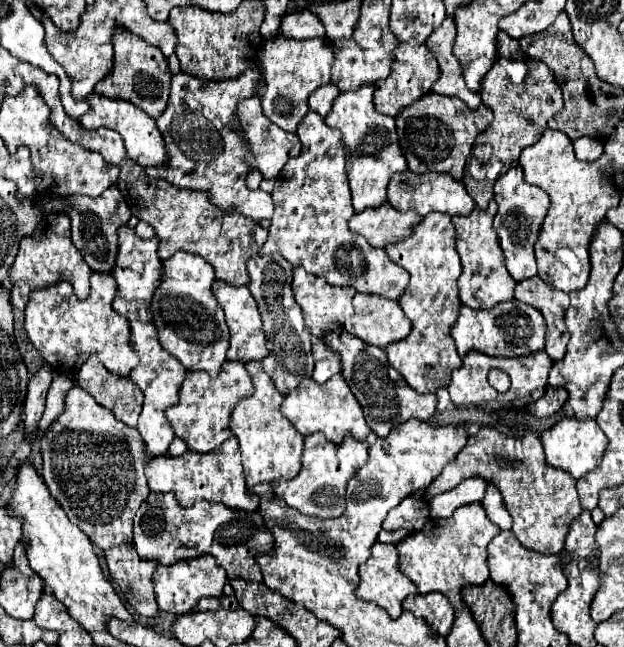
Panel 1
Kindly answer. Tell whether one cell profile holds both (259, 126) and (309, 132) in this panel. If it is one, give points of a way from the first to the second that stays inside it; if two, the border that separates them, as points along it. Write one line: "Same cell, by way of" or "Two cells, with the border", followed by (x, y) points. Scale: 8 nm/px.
Two cells, with the border (275, 179), (277, 176), (280, 176), (285, 164), (301, 153), (302, 144), (296, 134)

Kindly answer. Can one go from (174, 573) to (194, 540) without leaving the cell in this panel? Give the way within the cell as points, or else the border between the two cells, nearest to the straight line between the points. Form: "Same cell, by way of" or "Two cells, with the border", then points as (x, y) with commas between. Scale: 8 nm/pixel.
Two cells, with the border (160, 565), (176, 564), (181, 560), (190, 560), (191, 558), (201, 556), (201, 554), (209, 553), (226, 570), (228, 580)

